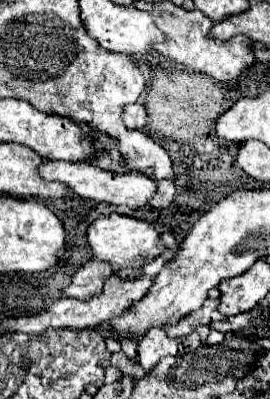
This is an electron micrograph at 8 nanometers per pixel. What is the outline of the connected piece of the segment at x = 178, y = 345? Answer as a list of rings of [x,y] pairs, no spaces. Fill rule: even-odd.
[[[155,326],[155,328],[149,328],[147,334],[137,340],[137,360],[149,372],[151,368],[155,368],[155,364],[163,356],[187,354],[187,352],[195,350],[197,346],[199,346],[199,334],[195,334],[195,332],[171,340],[171,338],[167,338],[163,328]]]

